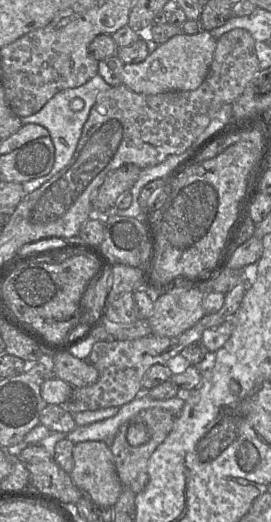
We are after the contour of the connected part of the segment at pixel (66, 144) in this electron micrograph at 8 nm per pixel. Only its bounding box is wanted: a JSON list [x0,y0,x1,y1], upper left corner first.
[21,74,110,194]

